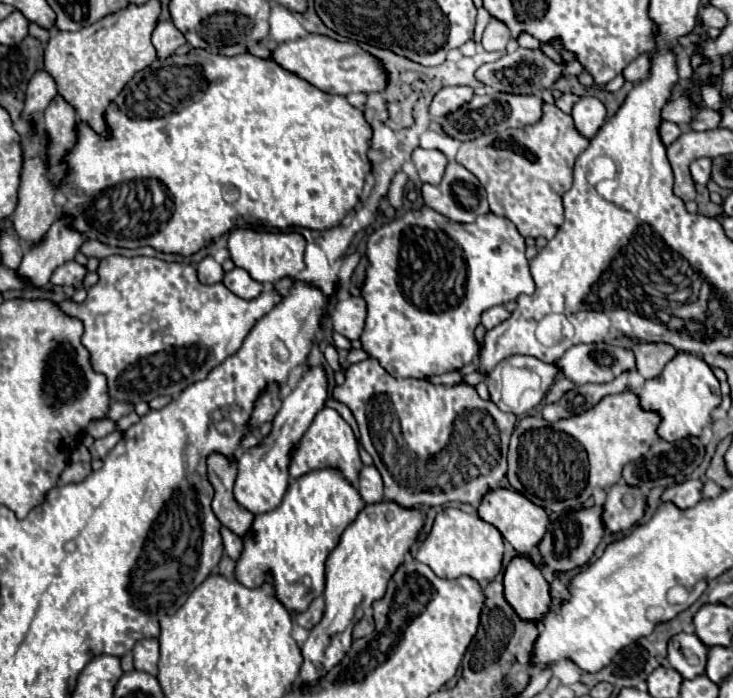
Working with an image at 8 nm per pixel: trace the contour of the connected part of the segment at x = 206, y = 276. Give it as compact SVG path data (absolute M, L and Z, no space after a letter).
M204 257L198 265L196 265L196 273L198 273L198 281L200 283L218 283L224 277L224 269L220 263L216 263L212 257Z

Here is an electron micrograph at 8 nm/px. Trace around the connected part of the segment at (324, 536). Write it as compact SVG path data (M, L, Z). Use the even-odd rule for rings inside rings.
M336 469L310 471L298 479L290 479L280 507L270 513L256 515L250 531L242 537L244 549L236 561L236 581L256 589L264 585L268 577L276 599L288 611L302 613L308 609L312 599L322 595L326 557L336 547L340 533L344 533L344 529L356 519L362 507L364 499L360 493L354 485L344 481ZM304 577L310 577L310 589L304 587Z

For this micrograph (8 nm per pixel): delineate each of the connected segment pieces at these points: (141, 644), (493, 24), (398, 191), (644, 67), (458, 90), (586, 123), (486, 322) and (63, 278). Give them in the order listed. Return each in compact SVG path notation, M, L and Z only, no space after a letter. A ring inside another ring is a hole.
M144 639L138 641L132 649L134 653L134 667L138 671L146 671L150 675L156 675L156 663L158 663L158 639Z
M490 19L490 23L486 25L484 29L484 35L482 35L482 47L486 51L504 51L506 49L506 43L510 39L510 31L508 27L498 21L498 19Z
M402 171L392 179L392 185L390 185L390 191L388 191L388 201L396 211L402 209L402 193L404 193L404 183L406 181L408 181L408 177Z
M644 53L644 55L640 55L638 59L634 59L634 61L622 71L622 75L624 75L626 81L642 81L642 79L646 79L646 77L650 75L650 65L652 65L650 53Z
M444 87L434 95L430 113L434 117L446 117L448 113L454 113L462 105L466 105L472 99L472 95L474 91L470 87Z
M580 97L580 101L574 105L572 117L574 117L576 129L584 137L592 139L606 121L606 107L596 97Z
M496 305L496 307L490 307L490 309L486 309L482 313L482 325L486 329L492 329L492 327L496 327L500 321L504 321L508 317L510 317L510 313L504 309L504 305Z
M68 261L52 273L50 283L52 285L78 285L78 283L82 283L86 273L88 273L88 269L84 265L76 263L76 261Z

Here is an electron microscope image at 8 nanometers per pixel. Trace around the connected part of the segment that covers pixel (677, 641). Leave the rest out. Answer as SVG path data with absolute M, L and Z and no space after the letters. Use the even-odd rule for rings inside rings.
M678 633L668 641L668 661L684 677L692 679L704 673L708 647L688 633Z

